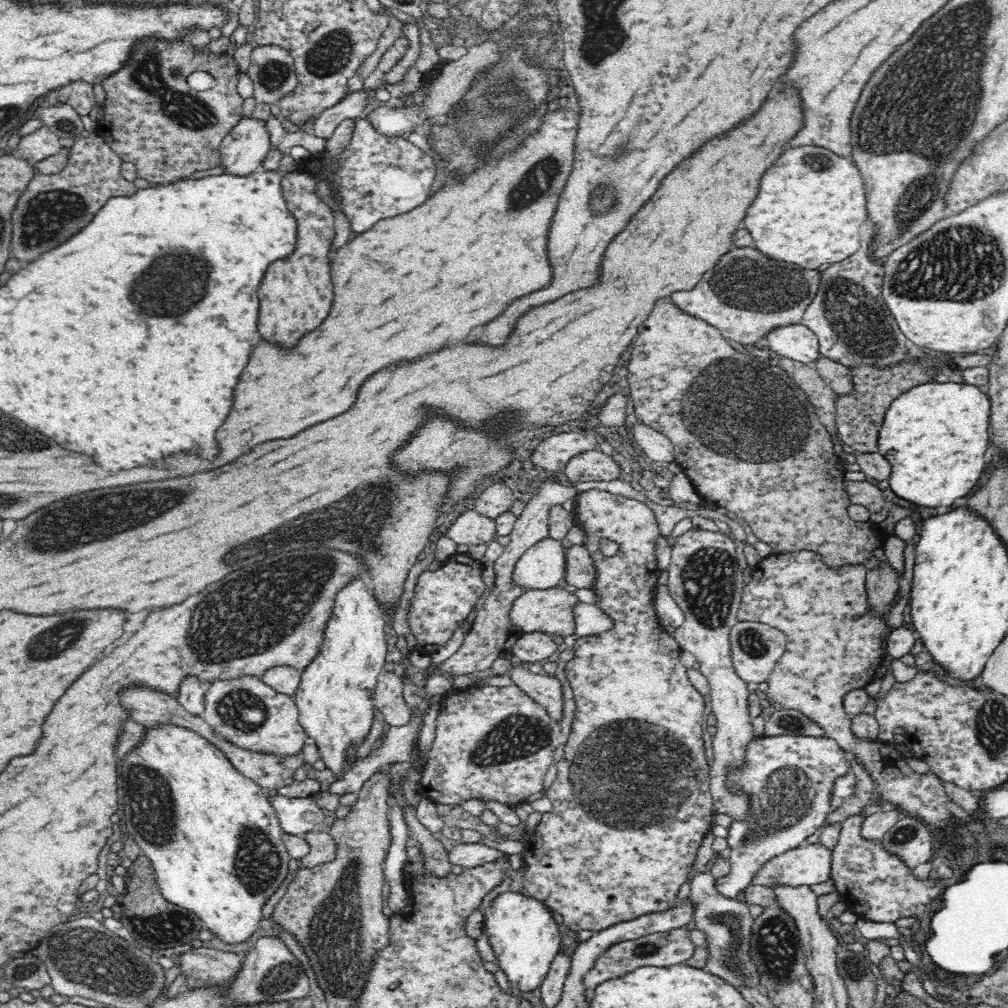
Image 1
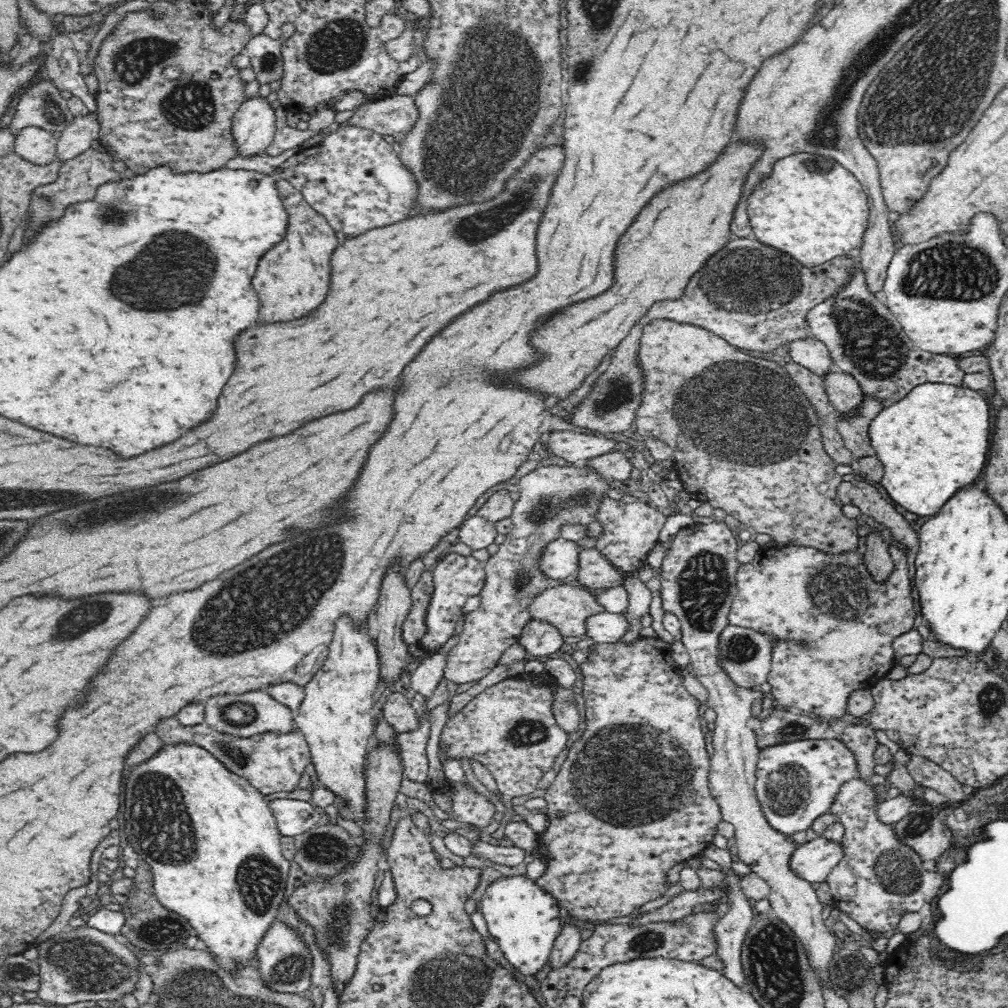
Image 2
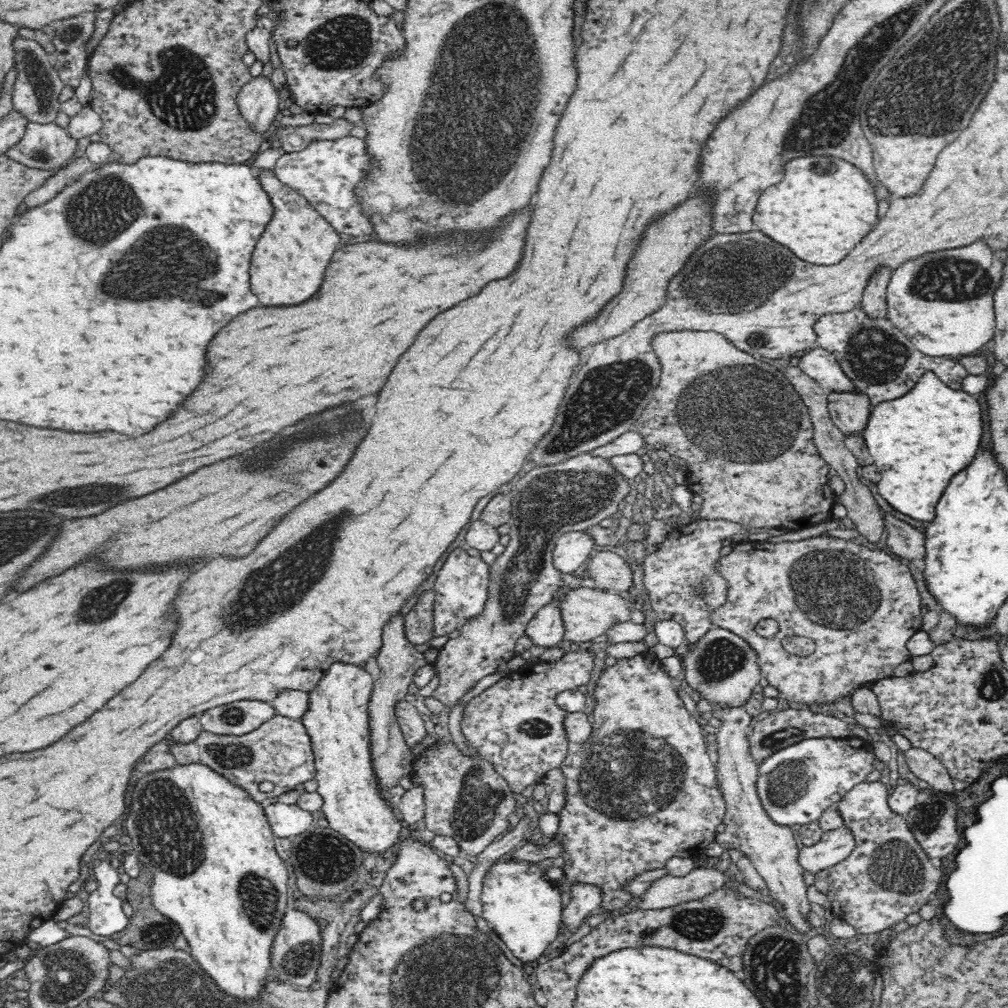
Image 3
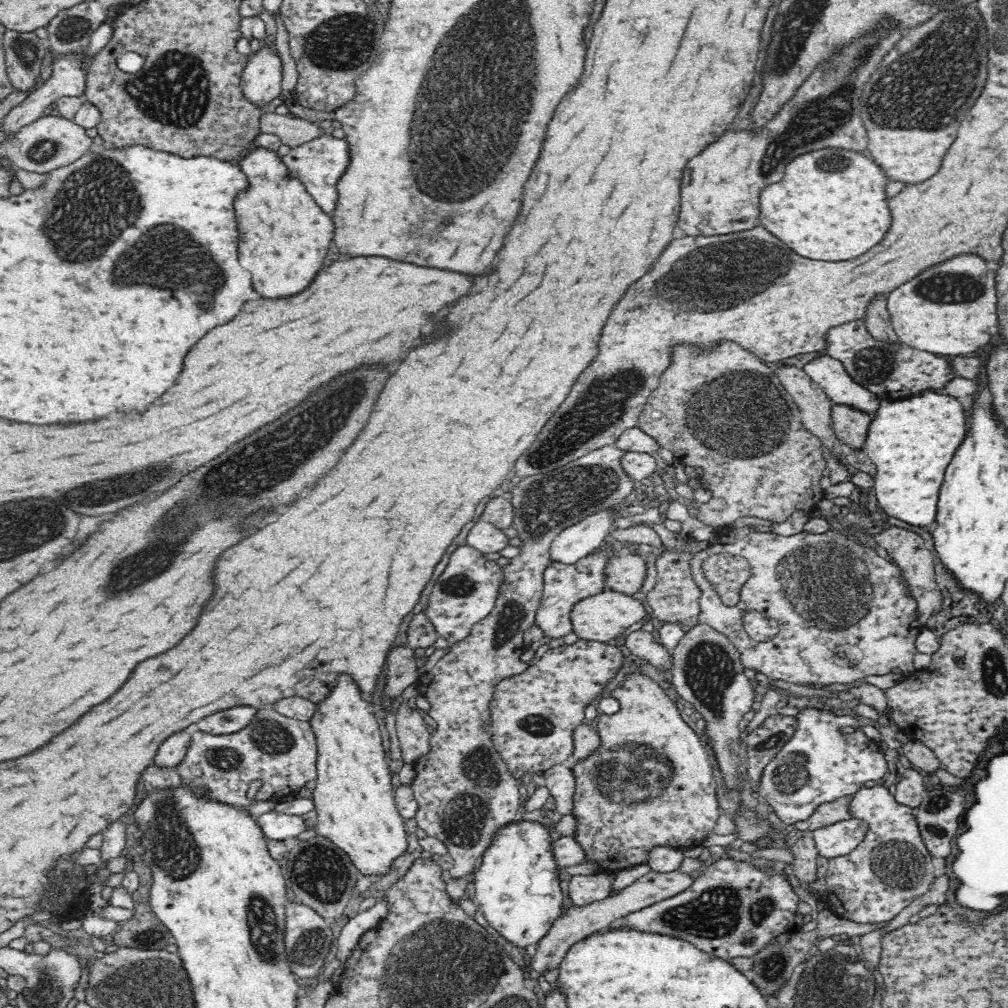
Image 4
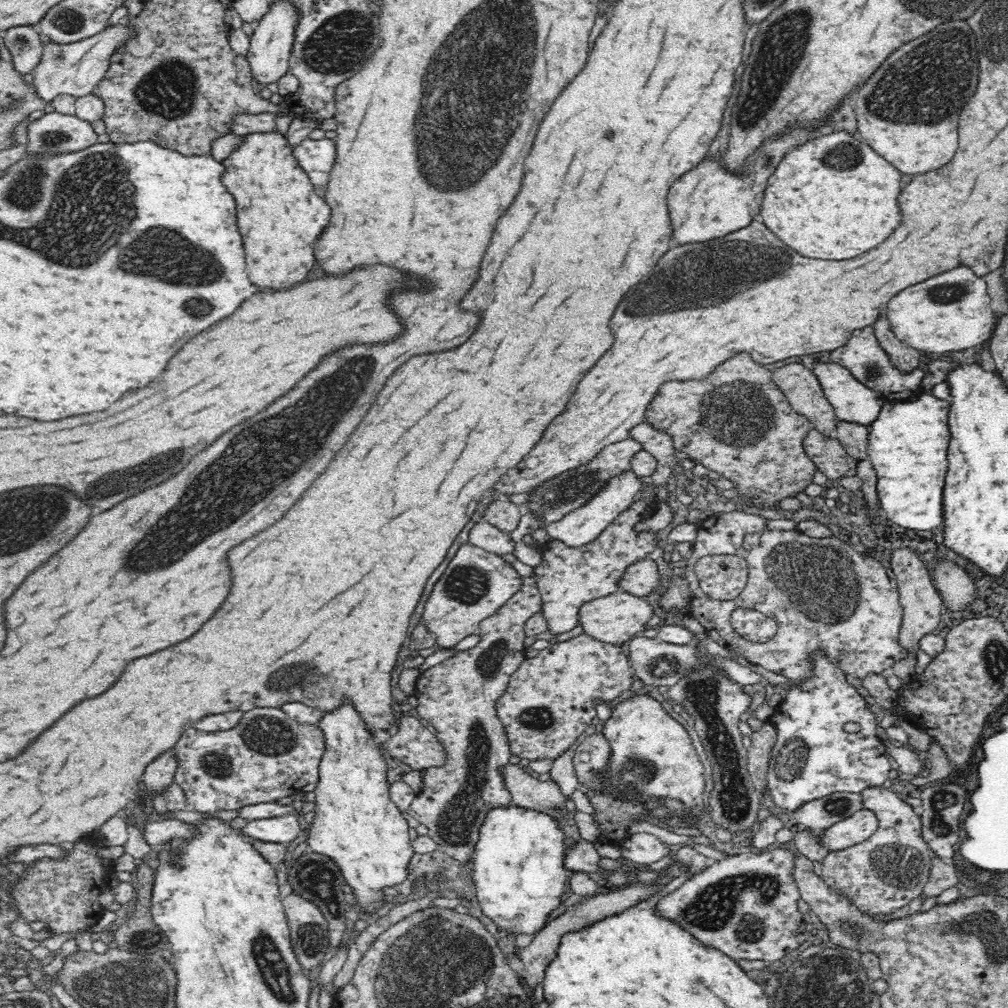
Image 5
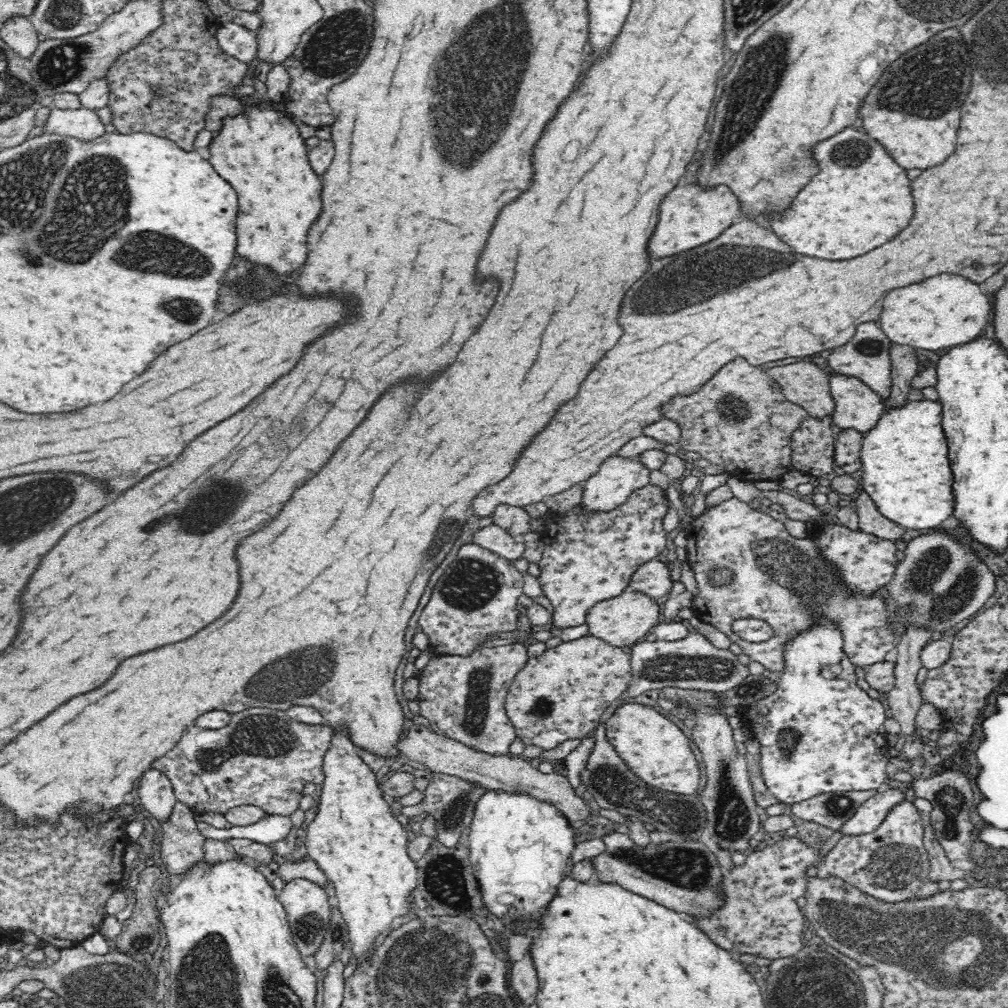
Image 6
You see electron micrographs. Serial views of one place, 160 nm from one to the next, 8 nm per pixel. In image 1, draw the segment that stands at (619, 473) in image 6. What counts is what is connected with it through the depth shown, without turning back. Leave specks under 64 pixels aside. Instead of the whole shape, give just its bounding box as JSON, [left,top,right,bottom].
[511,538,567,590]

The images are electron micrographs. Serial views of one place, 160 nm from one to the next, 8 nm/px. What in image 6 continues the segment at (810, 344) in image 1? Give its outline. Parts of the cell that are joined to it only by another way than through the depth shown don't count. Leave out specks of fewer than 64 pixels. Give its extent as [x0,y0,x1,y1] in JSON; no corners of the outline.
[827,372,884,433]

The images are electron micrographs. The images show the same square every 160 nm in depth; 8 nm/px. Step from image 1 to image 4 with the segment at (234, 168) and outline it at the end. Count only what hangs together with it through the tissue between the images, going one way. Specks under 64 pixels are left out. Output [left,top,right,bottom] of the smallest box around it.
[241,47,281,108]

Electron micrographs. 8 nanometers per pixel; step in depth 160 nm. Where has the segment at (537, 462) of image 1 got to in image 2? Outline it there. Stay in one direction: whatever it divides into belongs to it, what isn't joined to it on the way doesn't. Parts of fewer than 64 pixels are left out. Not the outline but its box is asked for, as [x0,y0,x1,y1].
[546,430,616,464]

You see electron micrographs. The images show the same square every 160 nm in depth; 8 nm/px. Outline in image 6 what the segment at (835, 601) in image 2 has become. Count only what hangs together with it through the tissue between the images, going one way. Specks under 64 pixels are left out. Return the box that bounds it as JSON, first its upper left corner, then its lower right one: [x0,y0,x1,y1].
[687,498,896,672]

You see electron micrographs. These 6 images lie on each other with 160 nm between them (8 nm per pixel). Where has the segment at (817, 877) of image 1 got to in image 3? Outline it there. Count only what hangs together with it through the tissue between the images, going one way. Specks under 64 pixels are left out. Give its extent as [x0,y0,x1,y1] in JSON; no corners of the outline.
[797,826,854,876]

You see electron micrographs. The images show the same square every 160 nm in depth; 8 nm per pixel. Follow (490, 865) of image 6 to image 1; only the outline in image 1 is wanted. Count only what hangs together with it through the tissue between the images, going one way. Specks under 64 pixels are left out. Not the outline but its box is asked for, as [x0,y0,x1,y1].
[483,891,562,992]

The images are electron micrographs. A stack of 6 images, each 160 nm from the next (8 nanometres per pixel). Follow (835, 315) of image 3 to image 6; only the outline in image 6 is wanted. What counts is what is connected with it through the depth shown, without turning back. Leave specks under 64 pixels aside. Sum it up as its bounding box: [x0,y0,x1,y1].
[828,324,893,400]

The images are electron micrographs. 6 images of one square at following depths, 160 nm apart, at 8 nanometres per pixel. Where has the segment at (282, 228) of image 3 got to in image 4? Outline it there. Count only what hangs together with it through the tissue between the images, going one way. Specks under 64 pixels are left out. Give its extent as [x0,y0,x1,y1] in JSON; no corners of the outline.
[236,147,334,298]

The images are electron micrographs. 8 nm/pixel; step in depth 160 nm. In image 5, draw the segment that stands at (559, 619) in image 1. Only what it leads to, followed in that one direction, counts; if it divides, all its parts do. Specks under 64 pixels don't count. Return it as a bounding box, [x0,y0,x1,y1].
[578,592,653,645]

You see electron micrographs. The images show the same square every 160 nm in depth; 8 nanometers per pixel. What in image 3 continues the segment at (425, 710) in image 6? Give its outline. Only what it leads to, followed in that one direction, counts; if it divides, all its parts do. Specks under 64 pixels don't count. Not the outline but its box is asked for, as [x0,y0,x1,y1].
[411,453,633,856]

